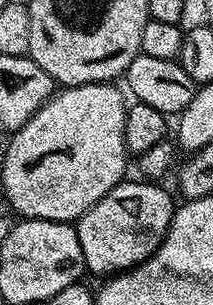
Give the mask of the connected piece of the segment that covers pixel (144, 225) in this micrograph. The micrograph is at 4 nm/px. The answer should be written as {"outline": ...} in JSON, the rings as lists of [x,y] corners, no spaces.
{"outline":[[[154,181],[117,183],[107,195],[100,197],[92,209],[76,220],[80,249],[84,249],[86,271],[109,277],[119,271],[129,271],[156,253],[170,228],[176,202]]]}

